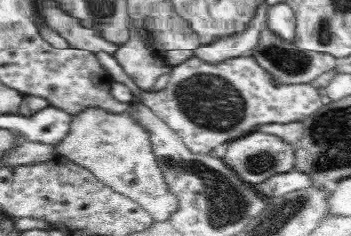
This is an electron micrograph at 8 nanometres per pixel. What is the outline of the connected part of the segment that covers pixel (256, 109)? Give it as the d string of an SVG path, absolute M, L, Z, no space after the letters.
M103 51L96 53L103 69L113 78L114 82L124 83L131 93L141 99L141 104L146 105L153 113L163 120L193 153L207 154L217 145L238 140L255 131L261 125L271 123L290 123L302 121L308 115L315 113L321 106L321 94L309 82L302 84L275 84L274 78L267 69L259 65L255 57L248 54L222 61L218 64L209 64L195 56L191 56L179 65L171 67L170 77L164 89L155 92L139 89L119 62L111 54Z

